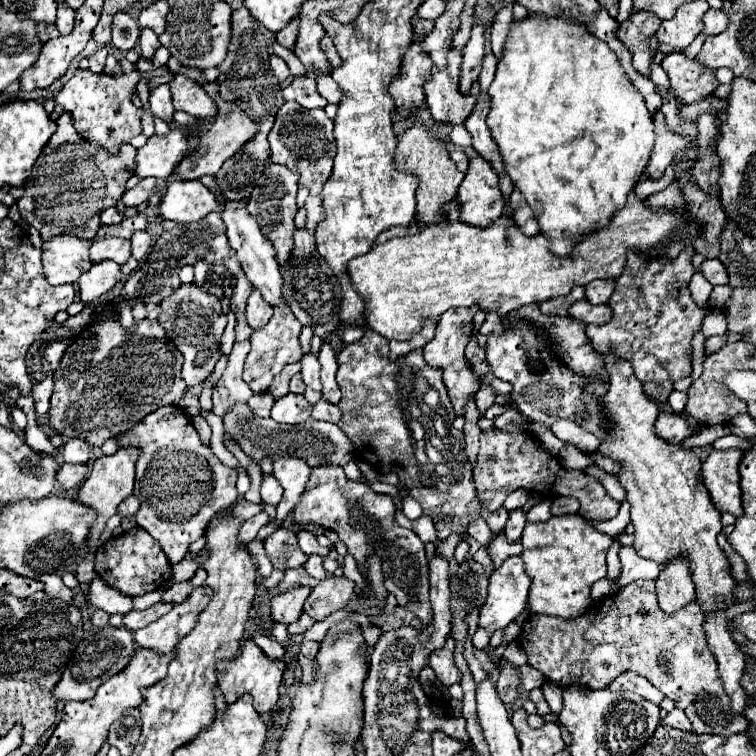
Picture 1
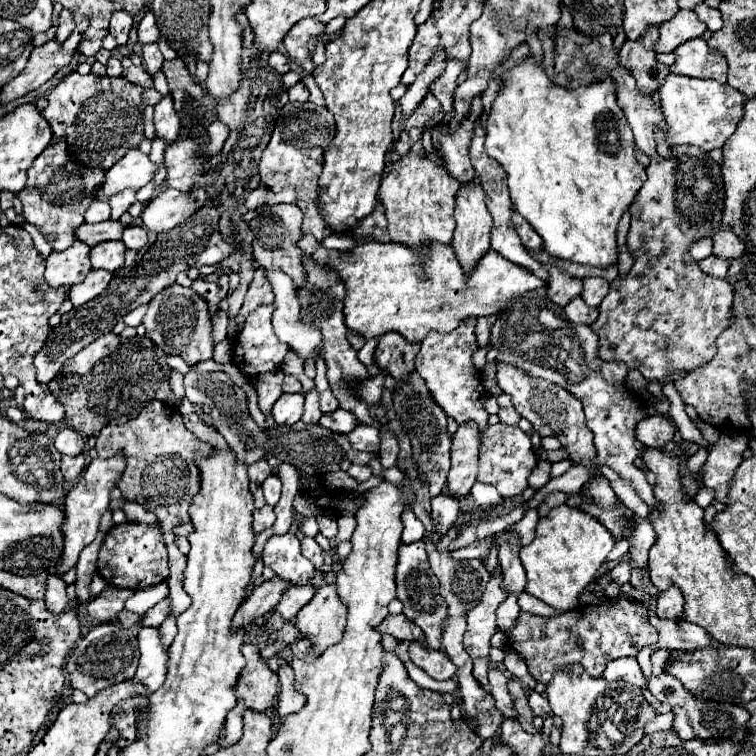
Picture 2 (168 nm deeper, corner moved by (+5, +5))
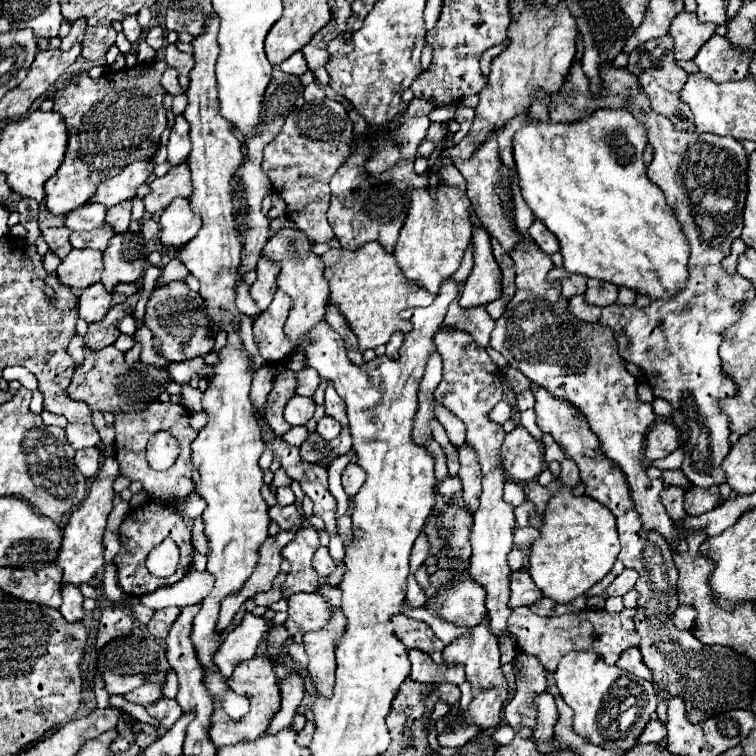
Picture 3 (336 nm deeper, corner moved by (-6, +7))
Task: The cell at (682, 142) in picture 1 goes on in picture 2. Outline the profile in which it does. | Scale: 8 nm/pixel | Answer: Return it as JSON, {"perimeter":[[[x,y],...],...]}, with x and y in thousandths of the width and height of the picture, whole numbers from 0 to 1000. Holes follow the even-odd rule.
{"perimeter":[[[890,97],[882,99],[880,110],[872,115],[872,123],[874,123],[874,147],[880,152],[880,168],[869,171],[869,179],[874,179],[869,202],[877,210],[893,192],[919,192],[927,194],[927,200],[956,194],[956,189],[972,176],[975,163],[983,152],[980,142],[988,134],[983,123],[964,112],[954,112],[938,104],[901,102]]]}

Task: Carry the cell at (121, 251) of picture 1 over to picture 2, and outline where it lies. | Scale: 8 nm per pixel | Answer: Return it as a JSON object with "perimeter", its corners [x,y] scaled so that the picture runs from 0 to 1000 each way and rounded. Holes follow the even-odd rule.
{"perimeter":[[[139,319],[120,329],[120,353],[123,356],[142,356],[155,358],[163,353],[163,335],[165,324],[160,319]]]}

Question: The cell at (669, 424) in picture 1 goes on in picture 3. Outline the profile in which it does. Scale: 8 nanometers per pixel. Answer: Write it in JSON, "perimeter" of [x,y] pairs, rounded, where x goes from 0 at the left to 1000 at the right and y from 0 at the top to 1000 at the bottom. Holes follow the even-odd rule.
{"perimeter":[[[870,557],[857,578],[854,578],[854,589],[852,589],[852,607],[865,610],[865,607],[876,607],[881,602],[886,602],[892,594],[899,591],[897,583],[897,570],[889,560],[884,557]]]}

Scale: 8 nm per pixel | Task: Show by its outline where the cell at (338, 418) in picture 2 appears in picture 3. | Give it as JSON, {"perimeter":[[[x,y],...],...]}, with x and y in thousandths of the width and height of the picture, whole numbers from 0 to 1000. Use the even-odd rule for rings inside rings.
{"perimeter":[[[455,565],[452,573],[450,573],[450,578],[444,578],[442,583],[437,583],[437,599],[442,599],[444,604],[450,604],[450,602],[458,602],[463,594],[466,594],[466,575],[463,575],[460,565]]]}

